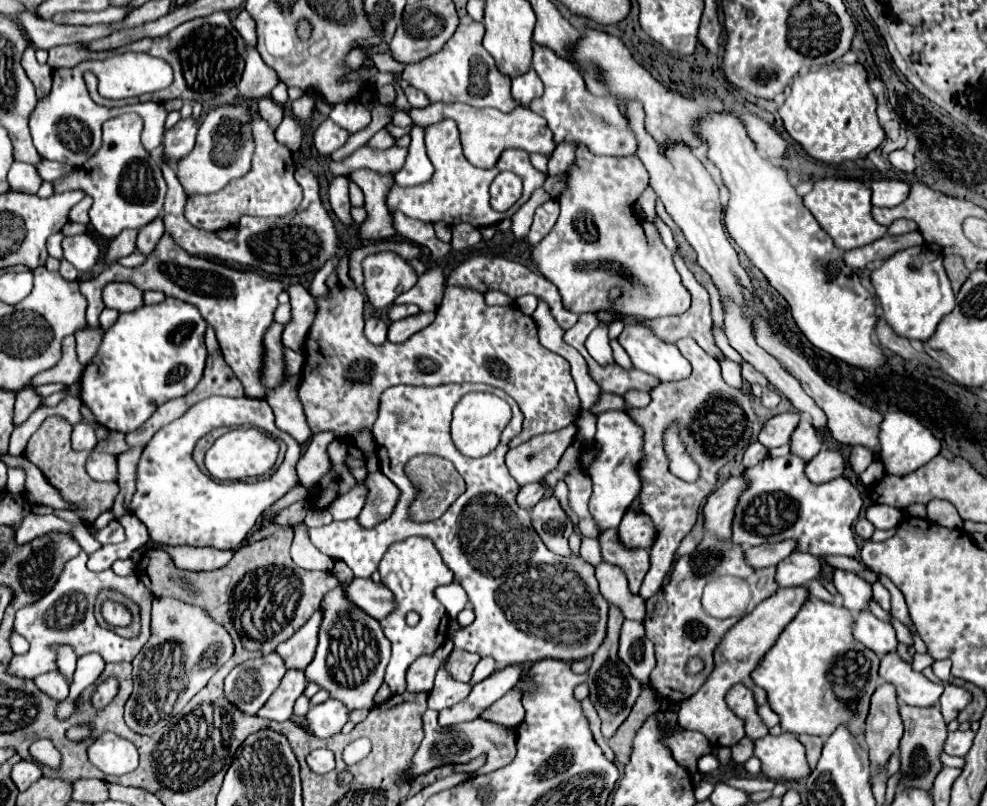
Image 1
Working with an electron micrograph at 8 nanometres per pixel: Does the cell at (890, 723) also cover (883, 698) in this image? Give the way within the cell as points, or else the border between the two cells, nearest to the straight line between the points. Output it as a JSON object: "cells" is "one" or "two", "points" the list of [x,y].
{"cells":"one","points":[[892,722]]}

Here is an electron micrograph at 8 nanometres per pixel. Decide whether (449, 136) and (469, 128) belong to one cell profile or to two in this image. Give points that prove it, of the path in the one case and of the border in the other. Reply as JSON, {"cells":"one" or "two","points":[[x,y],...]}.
{"cells":"two","points":[[424,128],[428,127],[428,125],[439,123],[444,119],[456,121],[460,130],[463,154],[472,165],[480,167]]}

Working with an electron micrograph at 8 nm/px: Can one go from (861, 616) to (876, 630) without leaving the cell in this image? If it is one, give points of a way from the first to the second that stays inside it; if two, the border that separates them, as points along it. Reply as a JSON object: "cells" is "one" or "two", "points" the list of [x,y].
{"cells":"one","points":[[879,627]]}

